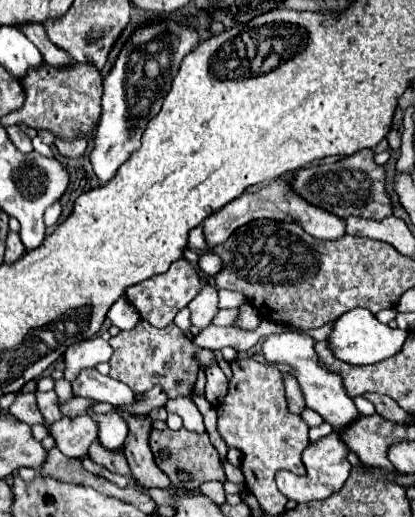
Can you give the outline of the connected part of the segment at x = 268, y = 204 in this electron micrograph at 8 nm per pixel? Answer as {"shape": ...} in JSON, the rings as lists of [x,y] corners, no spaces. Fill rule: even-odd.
{"shape":[[[278,178],[276,182],[270,182],[268,186],[262,186],[262,190],[258,190],[256,194],[244,192],[240,194],[240,198],[236,198],[236,202],[230,202],[228,206],[224,206],[224,210],[218,210],[216,214],[210,214],[204,222],[204,234],[206,234],[206,242],[208,248],[222,244],[236,228],[248,224],[250,220],[260,220],[260,218],[270,218],[270,220],[284,220],[284,222],[296,222],[300,224],[308,234],[322,238],[322,240],[340,240],[346,236],[346,222],[338,216],[328,214],[326,210],[320,210],[308,202],[304,202],[302,198],[298,198],[290,188],[288,182],[282,178]]]}

